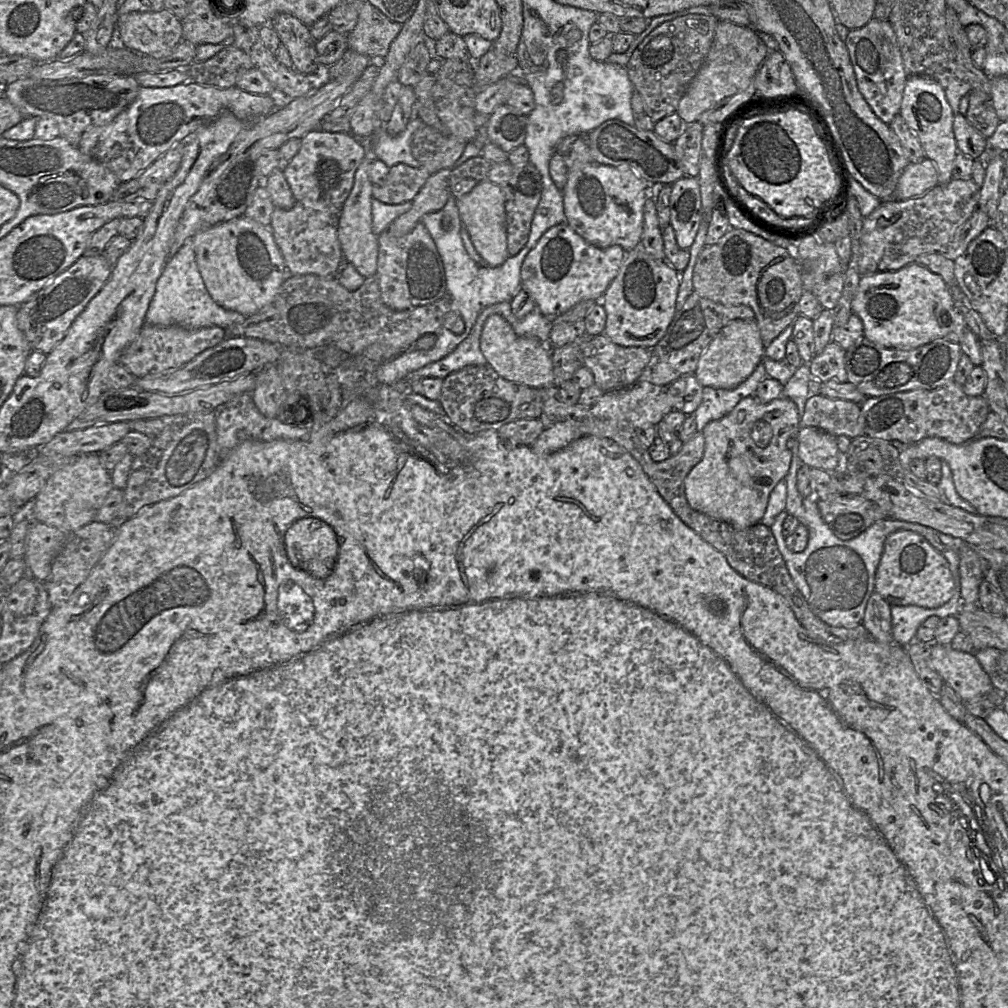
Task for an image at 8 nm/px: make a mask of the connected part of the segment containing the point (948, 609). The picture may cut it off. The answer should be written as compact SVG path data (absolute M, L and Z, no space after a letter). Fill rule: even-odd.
M792 439L791 450L793 453L792 462L785 477L787 486L786 507L784 511L776 516L770 528L795 585L818 618L833 627L853 628L861 624L867 602L875 591L875 574L883 553L885 540L888 535L899 530L909 530L923 536L946 558L954 577L955 594L946 604L936 608L939 611L935 613L935 616L942 619L958 615L963 606L959 580L959 549L961 541L933 528L896 519L878 520L853 539L839 539L823 521L817 506L819 499L813 494L804 498L799 493L797 489L797 473L804 464L798 456L796 439ZM788 515L797 518L799 523L808 529L808 543L801 552L793 552L785 544L782 528Z

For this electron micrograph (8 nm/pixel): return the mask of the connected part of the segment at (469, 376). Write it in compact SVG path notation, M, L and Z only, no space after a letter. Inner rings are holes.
M470 365L443 379L439 403L451 422L461 430L476 433L498 430L519 419L539 419L543 412L541 389L502 378L489 365Z

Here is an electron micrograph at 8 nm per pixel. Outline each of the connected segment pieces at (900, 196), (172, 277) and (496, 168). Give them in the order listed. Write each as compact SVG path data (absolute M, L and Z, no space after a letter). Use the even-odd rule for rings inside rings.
M925 158L920 163L909 163L903 170L893 199L898 201L922 196L938 185L938 172L935 164Z
M190 237L185 240L178 252L168 259L157 281L145 322L159 326L180 326L186 329L218 326L226 330L232 324L245 321L247 317L239 312L226 309L213 300L198 269L194 239Z
M482 155L471 157L460 166L451 170L449 188L451 195L458 200L469 193L476 185L488 181L497 184L505 196L507 221L507 249L510 256L517 255L526 245L531 232L535 210L542 195L542 177L538 169L530 162L514 165L509 160L496 163L486 160Z

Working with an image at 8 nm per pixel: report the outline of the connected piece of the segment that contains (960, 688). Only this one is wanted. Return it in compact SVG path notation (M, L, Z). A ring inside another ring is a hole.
M935 642L928 645L930 666L963 702L989 696L994 690L989 675L972 653Z

